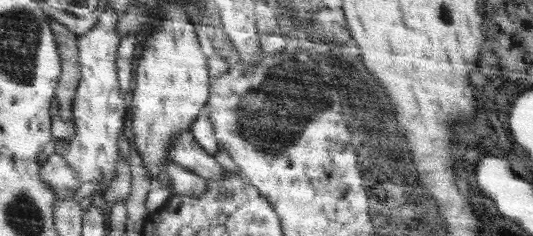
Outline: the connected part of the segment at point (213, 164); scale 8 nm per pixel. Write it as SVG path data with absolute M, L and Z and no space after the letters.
M189 131L178 133L177 138L173 139L173 146L169 149L168 156L170 161L197 173L206 180L221 180L223 178L223 173L228 172L216 162L214 155L206 153L206 151L194 141L194 136Z

